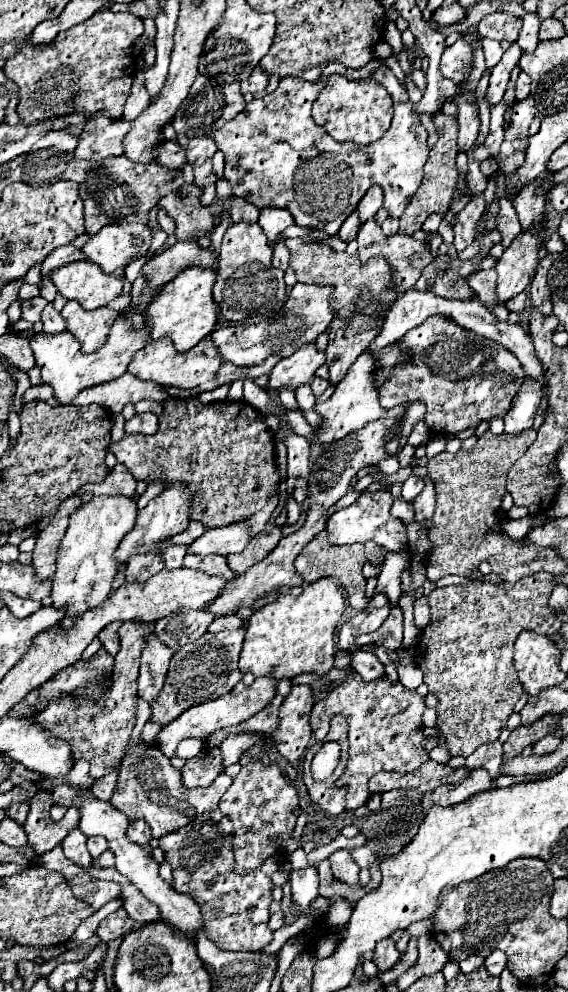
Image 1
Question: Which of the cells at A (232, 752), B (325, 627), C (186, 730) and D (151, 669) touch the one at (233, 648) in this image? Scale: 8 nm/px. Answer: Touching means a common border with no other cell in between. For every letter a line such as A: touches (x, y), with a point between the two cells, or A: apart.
A: apart
B: touches (240, 651)
C: touches (194, 705)
D: touches (164, 677)

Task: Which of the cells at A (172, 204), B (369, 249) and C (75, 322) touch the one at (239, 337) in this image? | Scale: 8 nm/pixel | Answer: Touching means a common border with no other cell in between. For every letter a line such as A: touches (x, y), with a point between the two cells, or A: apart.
A: apart
B: apart
C: apart

